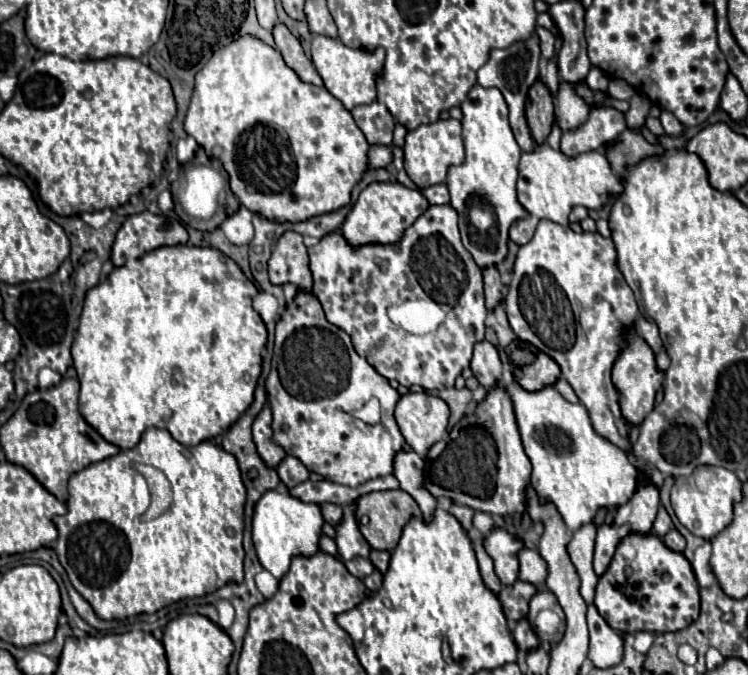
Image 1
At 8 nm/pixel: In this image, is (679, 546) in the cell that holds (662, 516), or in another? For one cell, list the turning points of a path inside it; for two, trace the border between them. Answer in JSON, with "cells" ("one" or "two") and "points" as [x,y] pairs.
{"cells":"two","points":[[663,539],[665,537],[665,534],[668,534],[674,527]]}

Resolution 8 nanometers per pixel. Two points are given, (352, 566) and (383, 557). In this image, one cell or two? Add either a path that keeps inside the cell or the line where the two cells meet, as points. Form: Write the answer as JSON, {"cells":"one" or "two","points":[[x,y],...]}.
{"cells":"two","points":[[369,557],[369,560],[371,560],[373,566],[376,569]]}

